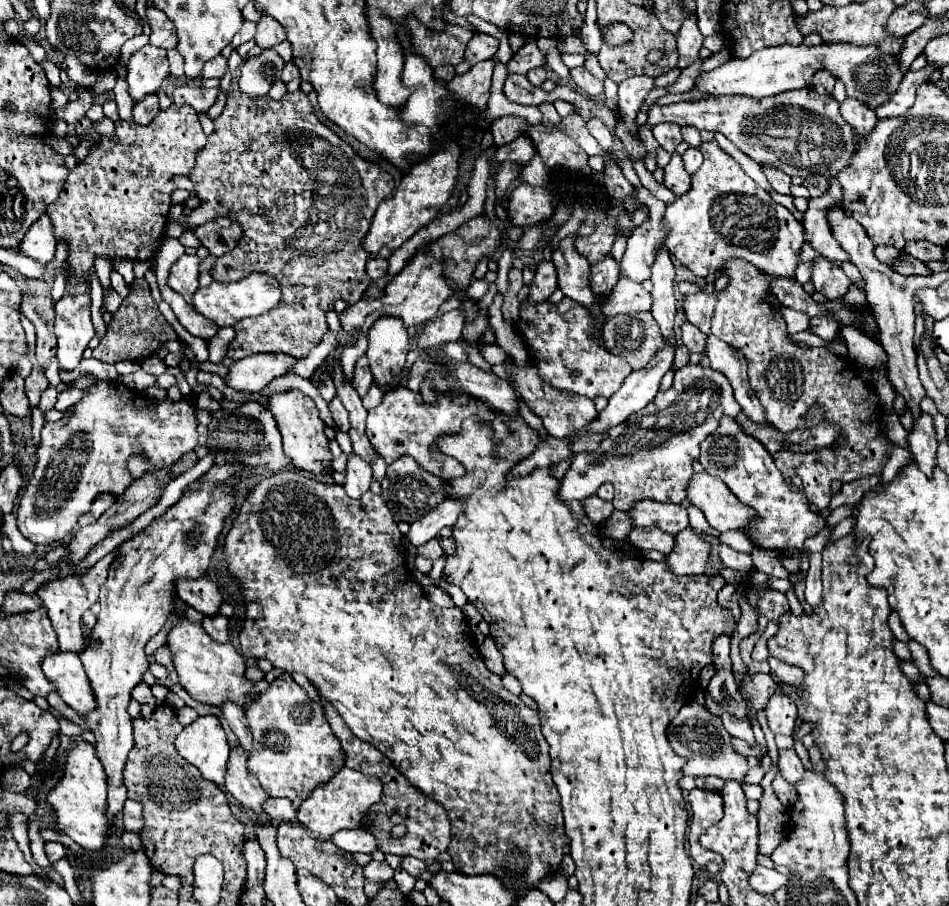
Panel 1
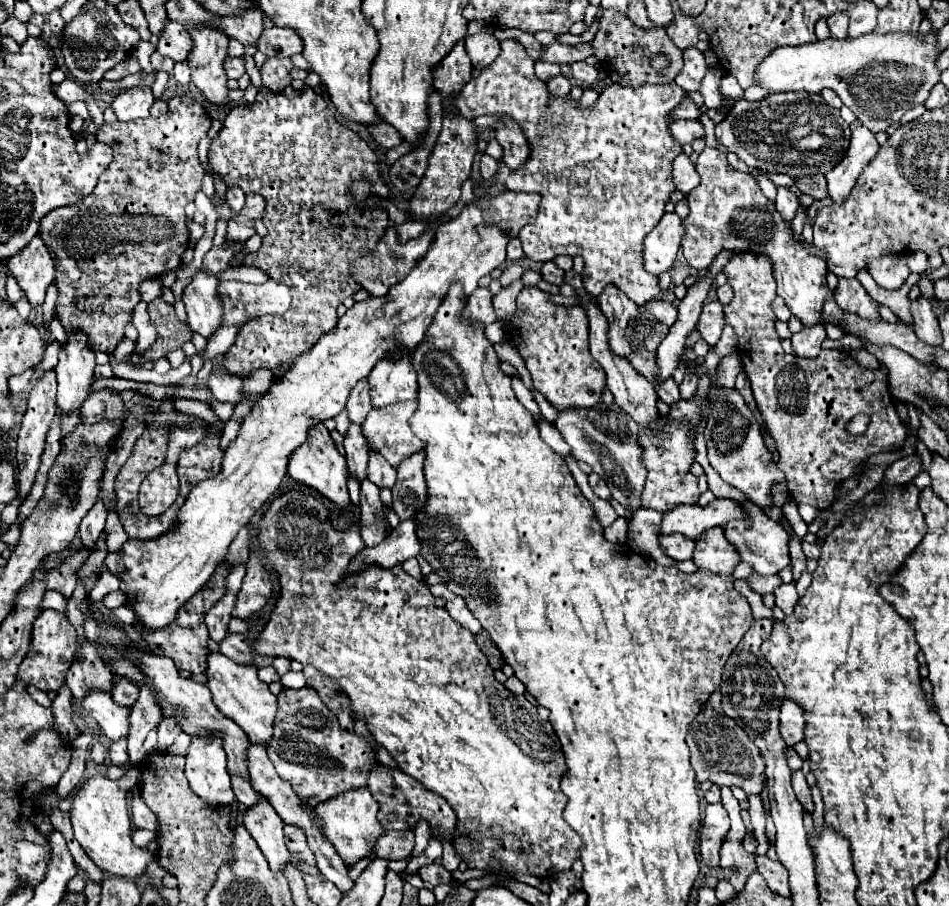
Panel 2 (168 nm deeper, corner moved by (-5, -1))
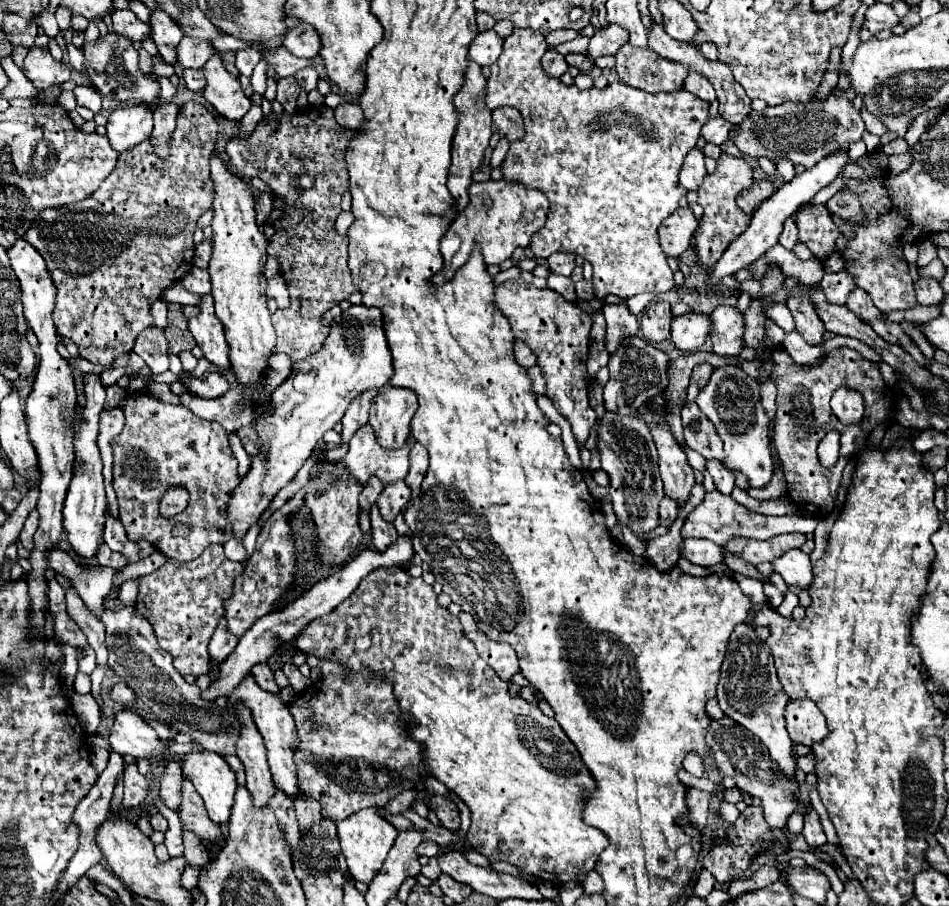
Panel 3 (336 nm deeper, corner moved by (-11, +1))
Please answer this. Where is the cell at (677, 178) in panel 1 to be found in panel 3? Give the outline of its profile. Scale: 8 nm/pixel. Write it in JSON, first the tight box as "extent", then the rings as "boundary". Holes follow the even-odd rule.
{"extent":[680,147,706,191],"boundary":[[[694,147],[684,159],[684,165],[682,165],[682,171],[680,171],[680,183],[688,191],[696,191],[700,187],[700,183],[704,181],[704,177],[706,177],[704,153],[698,147]]]}

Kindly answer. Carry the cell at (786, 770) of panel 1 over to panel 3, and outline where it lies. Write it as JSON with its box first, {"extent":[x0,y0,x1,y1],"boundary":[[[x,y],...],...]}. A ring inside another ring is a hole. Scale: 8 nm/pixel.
{"extent":[802,807,826,851],"boundary":[[[808,807],[808,813],[804,817],[804,831],[802,831],[802,835],[804,835],[810,851],[816,851],[816,849],[820,849],[826,843],[826,835],[822,831],[818,813],[812,807]]]}

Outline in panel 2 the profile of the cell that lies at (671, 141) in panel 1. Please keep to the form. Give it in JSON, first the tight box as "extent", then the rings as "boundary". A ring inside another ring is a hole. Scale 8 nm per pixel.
{"extent":[670,119,704,145],"boundary":[[[682,119],[674,121],[670,123],[670,133],[680,145],[686,145],[698,137],[704,137],[704,129],[700,121],[682,121]]]}

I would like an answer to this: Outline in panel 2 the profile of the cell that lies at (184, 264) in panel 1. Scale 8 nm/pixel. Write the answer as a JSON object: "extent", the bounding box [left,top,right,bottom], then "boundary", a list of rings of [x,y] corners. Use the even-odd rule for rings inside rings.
{"extent":[182,269,222,337],"boundary":[[[200,269],[182,293],[182,301],[188,313],[188,325],[204,337],[210,337],[222,325],[222,303],[216,285],[216,275]]]}

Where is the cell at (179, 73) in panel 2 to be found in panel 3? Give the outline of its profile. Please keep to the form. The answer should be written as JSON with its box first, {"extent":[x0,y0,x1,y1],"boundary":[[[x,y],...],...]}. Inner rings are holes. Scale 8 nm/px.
{"extent":[184,69,206,91],"boundary":[[[184,69],[184,83],[188,89],[192,91],[202,91],[206,85],[204,73],[202,71],[192,71],[192,69]]]}

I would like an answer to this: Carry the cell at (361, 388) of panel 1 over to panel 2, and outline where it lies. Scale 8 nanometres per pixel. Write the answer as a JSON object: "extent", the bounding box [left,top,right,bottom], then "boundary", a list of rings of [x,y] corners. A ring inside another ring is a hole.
{"extent":[346,379,374,423],"boundary":[[[362,379],[362,381],[350,391],[346,409],[348,409],[350,421],[354,421],[354,423],[362,423],[362,421],[368,417],[368,413],[374,409],[372,403],[370,403],[370,385],[366,383],[366,379]]]}

